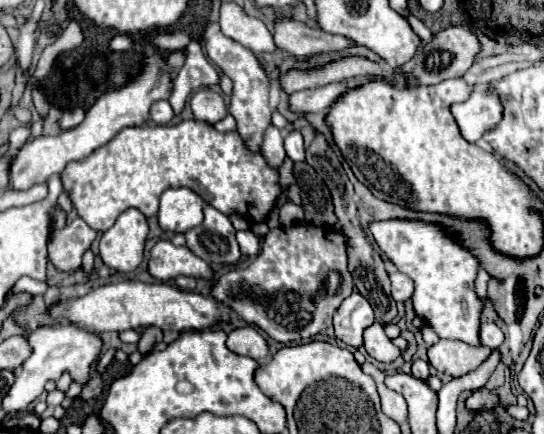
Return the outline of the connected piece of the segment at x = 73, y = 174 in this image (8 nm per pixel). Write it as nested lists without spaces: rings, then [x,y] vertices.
[[[190,119],[180,121],[178,125],[142,125],[142,127],[126,127],[122,129],[110,143],[98,147],[82,161],[72,161],[62,173],[64,189],[70,191],[72,203],[78,209],[78,215],[96,231],[106,231],[112,227],[116,217],[136,207],[146,217],[158,213],[158,199],[168,187],[188,187],[196,191],[208,205],[216,207],[224,215],[240,215],[248,223],[262,223],[268,219],[270,211],[276,207],[280,197],[280,173],[272,169],[262,151],[250,151],[238,131],[220,133],[212,125]]]

